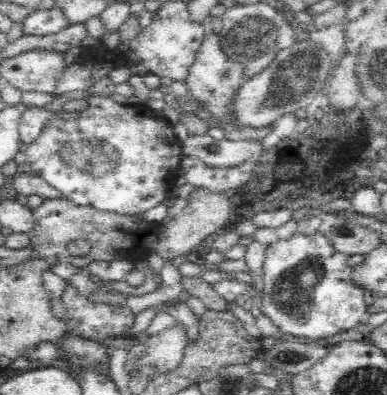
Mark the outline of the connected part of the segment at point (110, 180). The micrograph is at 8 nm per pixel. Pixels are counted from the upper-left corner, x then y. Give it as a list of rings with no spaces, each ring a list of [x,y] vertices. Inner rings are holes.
[[[89,96],[88,107],[75,113],[75,118],[61,121],[53,116],[48,119],[41,133],[24,151],[31,173],[43,178],[48,185],[57,188],[66,200],[97,211],[119,215],[139,216],[165,203],[165,195],[175,187],[179,177],[179,163],[183,157],[180,141],[169,120],[145,115],[141,107],[127,106],[127,101],[105,96]]]

